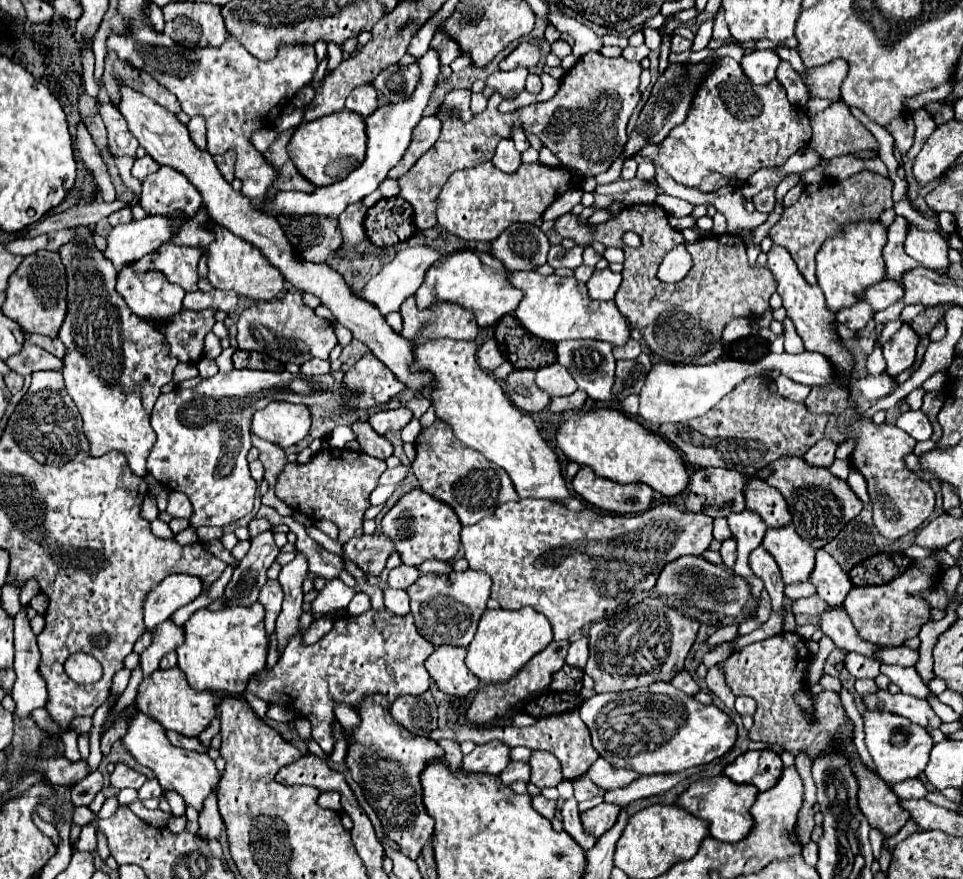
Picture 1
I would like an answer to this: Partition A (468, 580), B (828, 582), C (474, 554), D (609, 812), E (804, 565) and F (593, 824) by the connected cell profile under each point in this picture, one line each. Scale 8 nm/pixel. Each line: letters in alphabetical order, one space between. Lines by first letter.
A
B
C
D F
E

